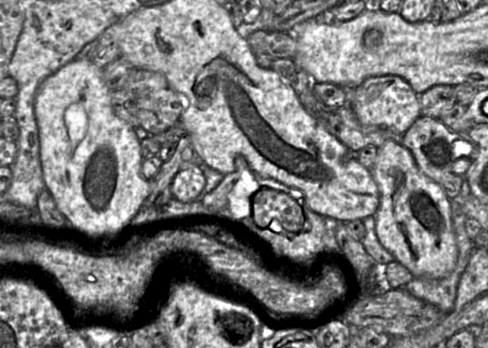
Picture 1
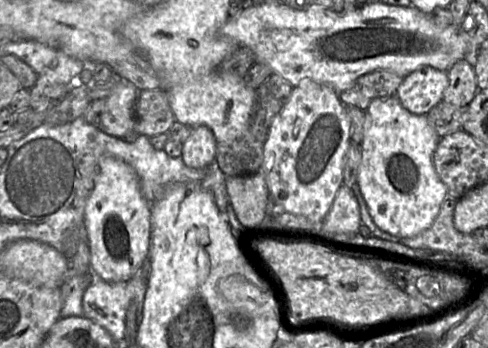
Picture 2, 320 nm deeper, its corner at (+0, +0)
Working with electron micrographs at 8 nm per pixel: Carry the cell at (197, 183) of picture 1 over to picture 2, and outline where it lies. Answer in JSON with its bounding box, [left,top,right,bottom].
[180,126,217,169]

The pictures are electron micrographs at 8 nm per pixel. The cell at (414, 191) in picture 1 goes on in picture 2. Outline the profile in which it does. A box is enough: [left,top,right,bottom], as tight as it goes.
[357,95,447,237]

